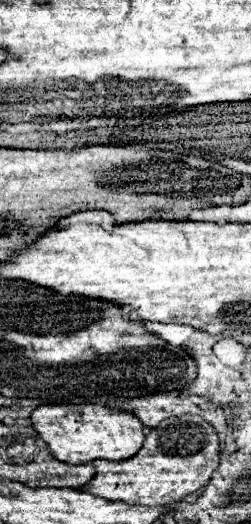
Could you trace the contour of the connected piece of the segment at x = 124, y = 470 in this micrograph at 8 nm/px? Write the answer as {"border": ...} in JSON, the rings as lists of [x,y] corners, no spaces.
{"border":[[[184,414],[184,418],[168,418],[148,432],[144,446],[132,458],[120,462],[94,460],[92,466],[96,468],[96,474],[88,486],[80,490],[88,490],[90,494],[106,500],[120,500],[140,506],[178,504],[206,486],[212,472],[218,468],[218,452],[214,428],[200,416]]]}

